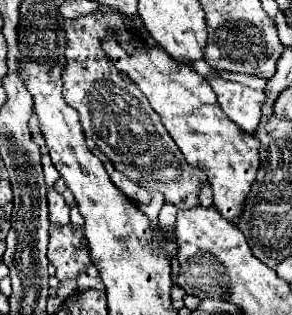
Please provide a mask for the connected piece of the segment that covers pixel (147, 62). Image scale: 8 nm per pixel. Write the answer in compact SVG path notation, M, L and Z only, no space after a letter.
M108 32L102 40L102 50L112 60L112 64L144 92L154 112L162 118L168 134L174 138L178 148L182 150L186 162L190 166L206 172L214 208L222 218L238 224L242 214L242 204L250 194L252 184L256 182L256 170L260 164L258 150L260 144L252 134L242 132L220 108L214 90L208 80L194 72L190 66L176 64L162 52L158 46L150 46L146 42L138 42L130 54L118 44L116 32Z

